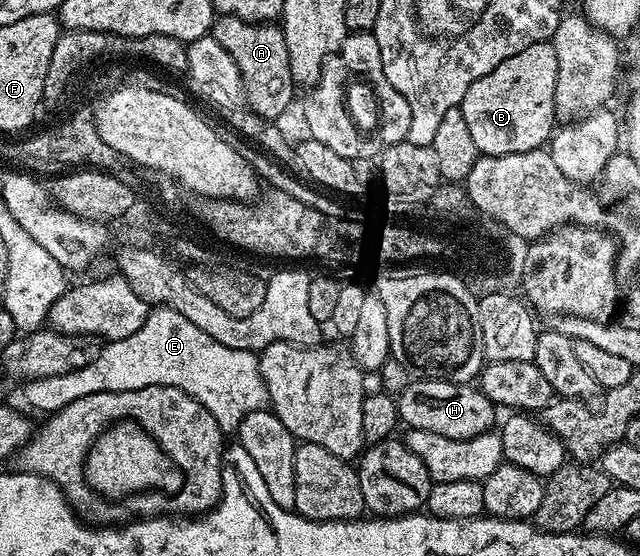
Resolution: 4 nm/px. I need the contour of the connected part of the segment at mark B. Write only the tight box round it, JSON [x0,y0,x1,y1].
[458,41,558,156]

